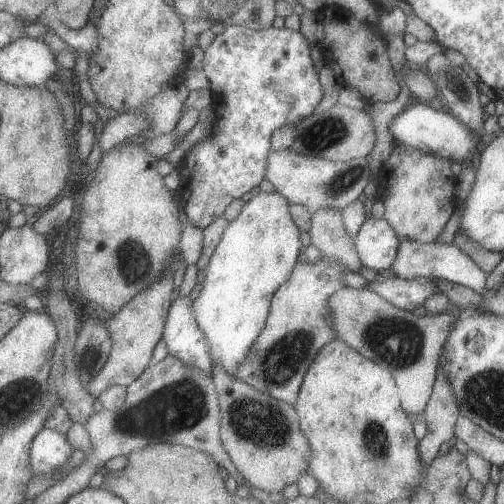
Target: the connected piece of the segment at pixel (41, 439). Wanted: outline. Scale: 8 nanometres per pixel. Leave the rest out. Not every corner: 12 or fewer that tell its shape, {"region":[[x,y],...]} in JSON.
{"region":[[42,429],[35,474],[55,475],[76,452],[64,433]]}

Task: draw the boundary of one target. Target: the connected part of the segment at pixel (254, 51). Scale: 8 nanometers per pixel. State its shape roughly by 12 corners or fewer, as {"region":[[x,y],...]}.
{"region":[[300,31],[207,46],[216,122],[178,170],[204,230],[265,175],[323,95]]}

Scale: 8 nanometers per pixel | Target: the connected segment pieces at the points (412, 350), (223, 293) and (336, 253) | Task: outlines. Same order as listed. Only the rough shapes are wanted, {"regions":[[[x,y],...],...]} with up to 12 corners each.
{"regions":[[[364,287],[328,297],[336,338],[425,412],[460,318],[418,317]],[[277,190],[245,202],[193,302],[232,378],[299,261]],[[311,213],[311,244],[346,270],[363,265],[343,214]]]}

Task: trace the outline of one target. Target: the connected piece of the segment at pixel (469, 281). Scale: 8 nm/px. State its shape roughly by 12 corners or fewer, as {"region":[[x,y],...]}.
{"region":[[400,240],[388,273],[484,294],[487,275],[454,243]]}

